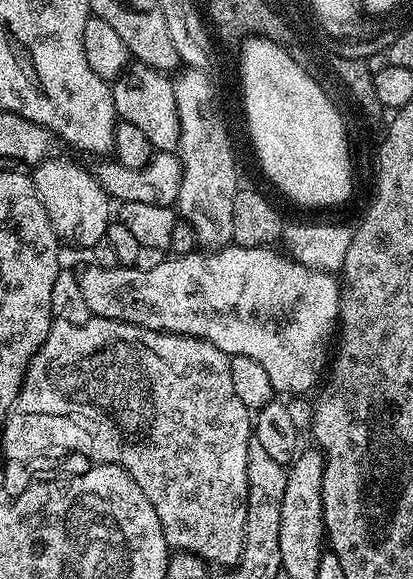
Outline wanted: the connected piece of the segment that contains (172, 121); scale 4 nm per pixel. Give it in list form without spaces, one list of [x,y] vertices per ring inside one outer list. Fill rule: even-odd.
[[[139,62],[128,67],[110,84],[114,98],[114,110],[120,120],[139,126],[146,138],[150,138],[156,152],[176,152],[180,146],[180,119],[178,102],[174,102],[174,86],[165,73]]]

